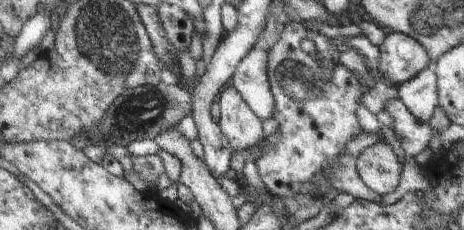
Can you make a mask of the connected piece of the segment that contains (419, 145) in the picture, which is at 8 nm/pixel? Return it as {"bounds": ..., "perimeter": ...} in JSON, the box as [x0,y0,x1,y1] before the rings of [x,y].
{"bounds":[384,99,433,158],"perimeter":[[[392,99],[384,109],[393,118],[392,130],[401,138],[401,148],[407,157],[414,158],[423,150],[428,151],[427,146],[433,139],[433,130],[427,122],[420,122],[412,117],[412,113],[406,108],[406,105],[399,99]]]}

